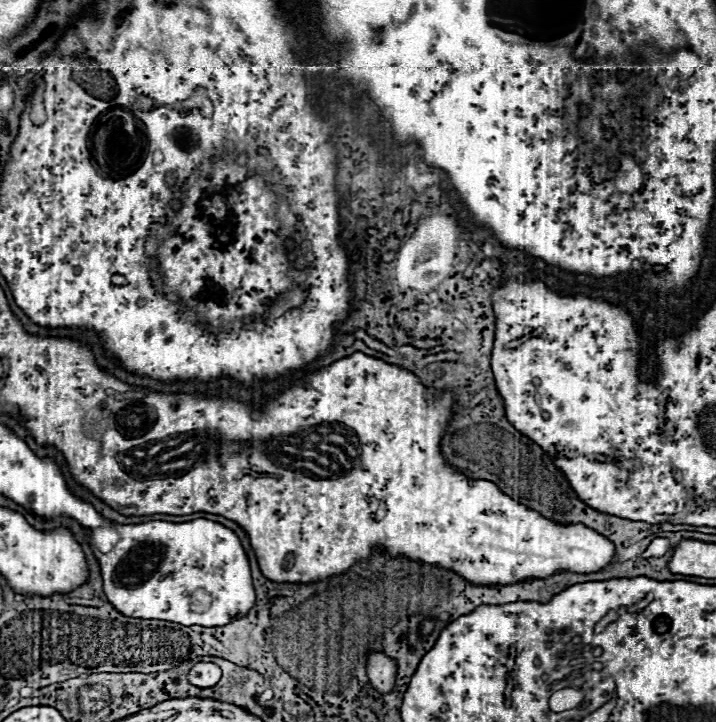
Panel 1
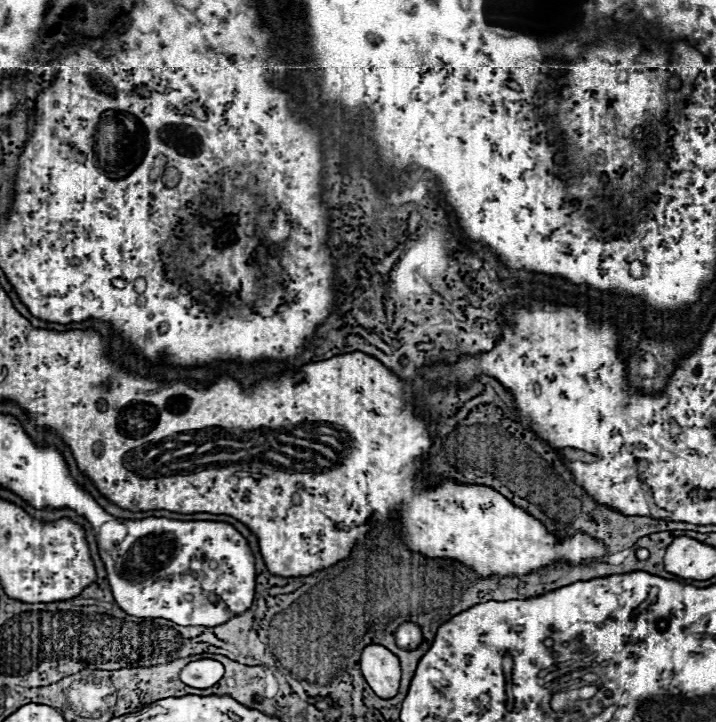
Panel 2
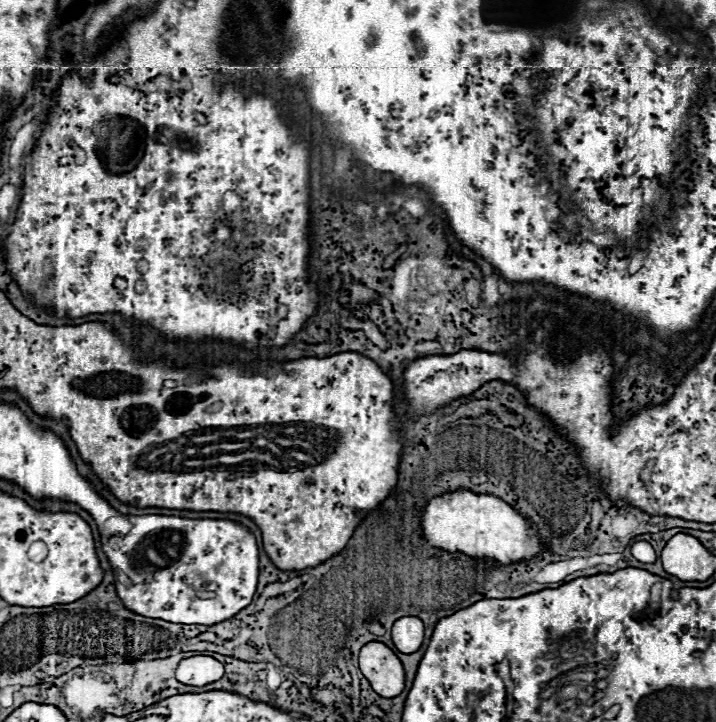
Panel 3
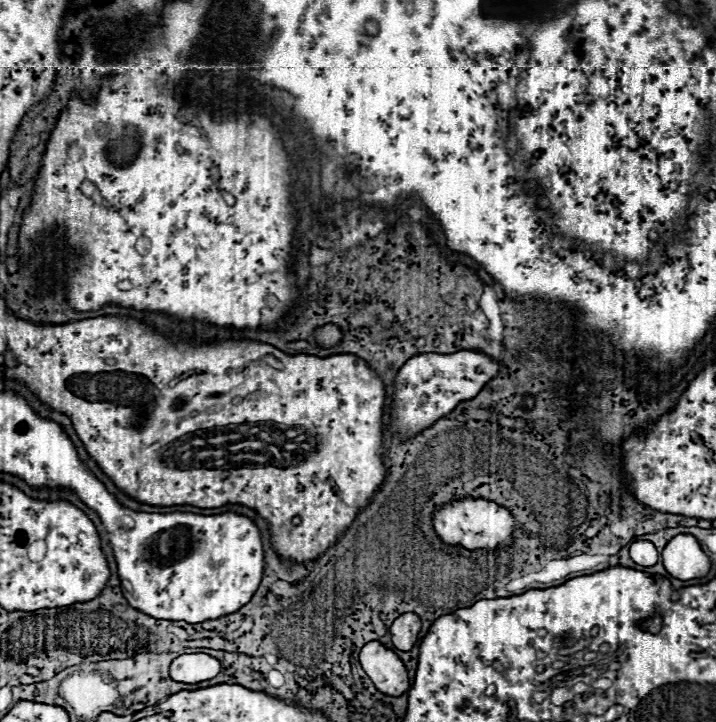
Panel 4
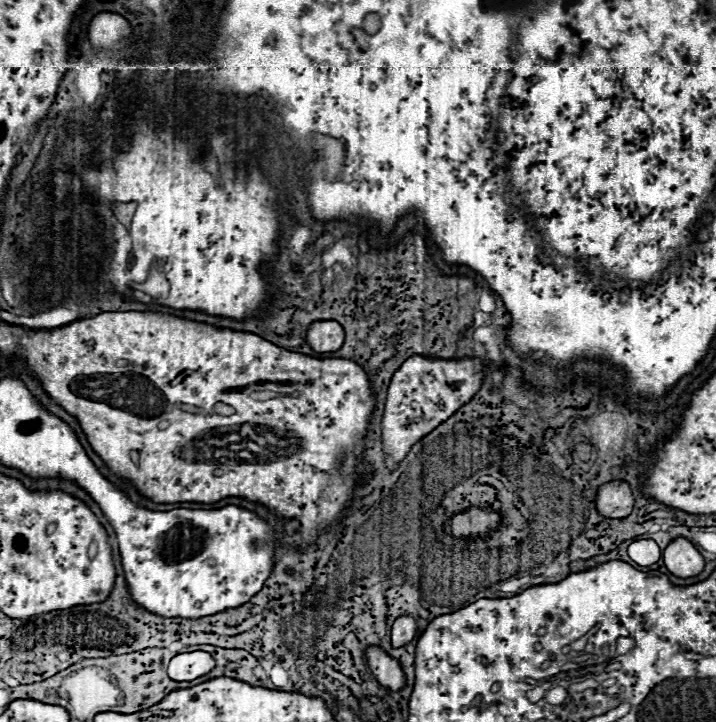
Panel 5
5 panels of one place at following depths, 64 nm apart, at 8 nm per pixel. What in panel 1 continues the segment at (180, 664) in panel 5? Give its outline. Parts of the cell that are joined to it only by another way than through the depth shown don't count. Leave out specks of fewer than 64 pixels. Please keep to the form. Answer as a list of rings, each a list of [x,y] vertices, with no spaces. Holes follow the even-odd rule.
[[[200,662],[196,664],[190,674],[188,674],[188,680],[194,684],[194,686],[200,686],[200,688],[210,688],[214,686],[218,680],[220,680],[220,668],[216,664],[210,664],[210,662]]]

